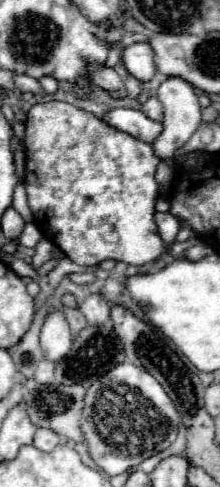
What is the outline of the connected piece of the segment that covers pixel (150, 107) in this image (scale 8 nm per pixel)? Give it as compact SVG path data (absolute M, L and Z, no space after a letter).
M149 98L145 104L143 104L143 114L147 116L147 118L151 118L151 120L155 120L155 122L163 122L163 118L165 118L165 108L161 106L161 102L159 102L159 98Z

